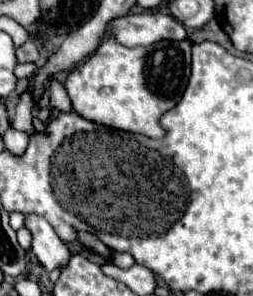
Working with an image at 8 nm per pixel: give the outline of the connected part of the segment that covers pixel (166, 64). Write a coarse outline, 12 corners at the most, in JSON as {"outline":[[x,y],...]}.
{"outline":[[104,38],[68,74],[86,120],[162,138],[190,40]]}

